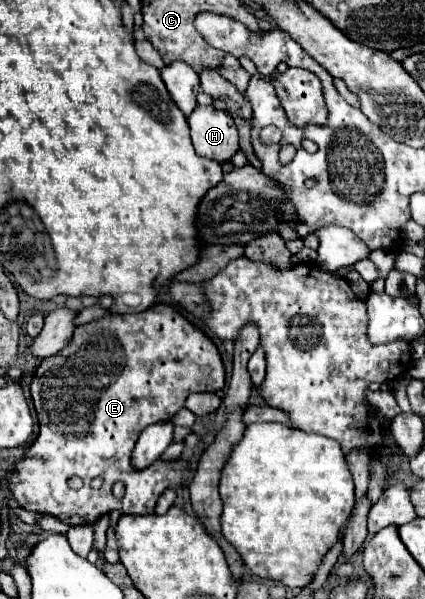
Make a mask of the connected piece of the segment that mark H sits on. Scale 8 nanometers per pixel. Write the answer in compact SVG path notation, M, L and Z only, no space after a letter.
M196 106L188 124L200 156L226 162L238 152L238 130L228 112L216 110L214 106Z

